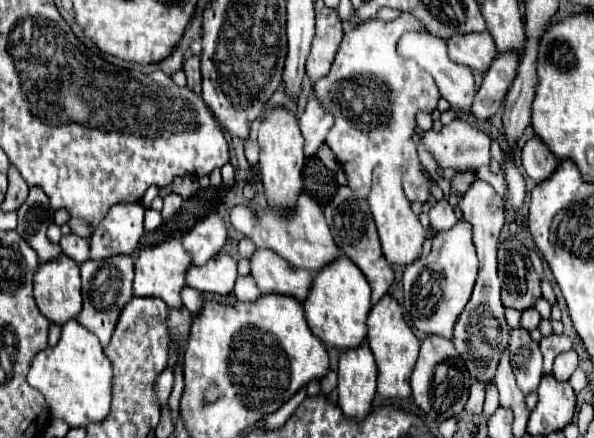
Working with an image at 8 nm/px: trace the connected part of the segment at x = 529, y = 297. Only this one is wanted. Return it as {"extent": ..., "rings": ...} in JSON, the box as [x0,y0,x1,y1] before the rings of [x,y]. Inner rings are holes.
{"extent":[498,237,540,311],"rings":[[[516,237],[498,245],[498,277],[506,307],[524,311],[540,299],[540,279],[532,267],[528,249]]]}

